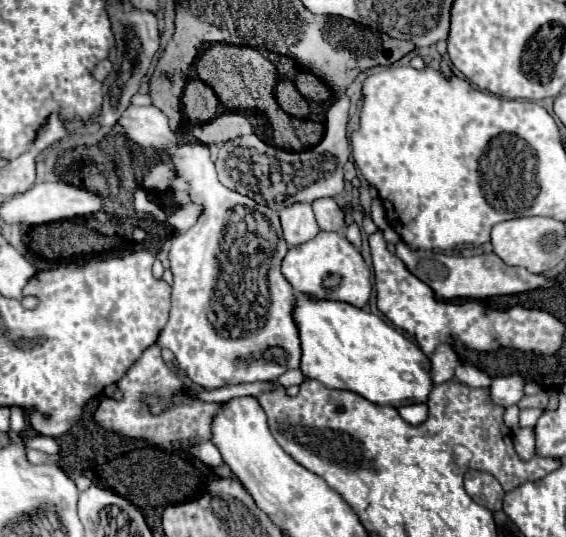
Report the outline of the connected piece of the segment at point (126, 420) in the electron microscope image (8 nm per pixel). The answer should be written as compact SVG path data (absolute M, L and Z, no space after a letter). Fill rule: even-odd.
M150 346L134 365L117 382L118 388L123 392L120 402L112 402L112 398L104 398L94 412L94 420L112 432L124 434L128 438L148 440L150 444L162 446L166 450L186 448L186 440L210 440L210 424L218 410L218 404L202 402L196 396L186 396L182 388L182 380L164 364L160 356L160 346ZM146 394L156 394L164 398L170 406L160 414L152 414L148 404L144 402Z

